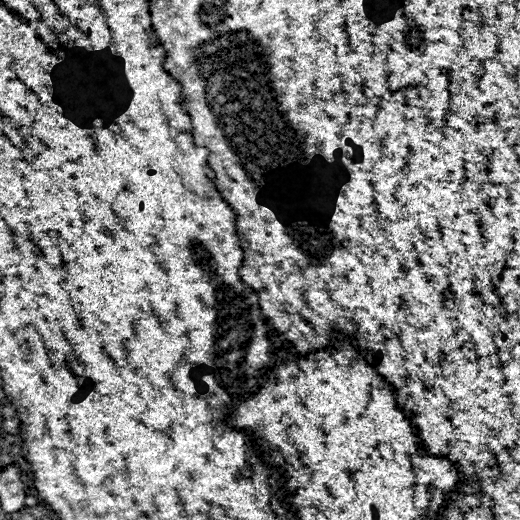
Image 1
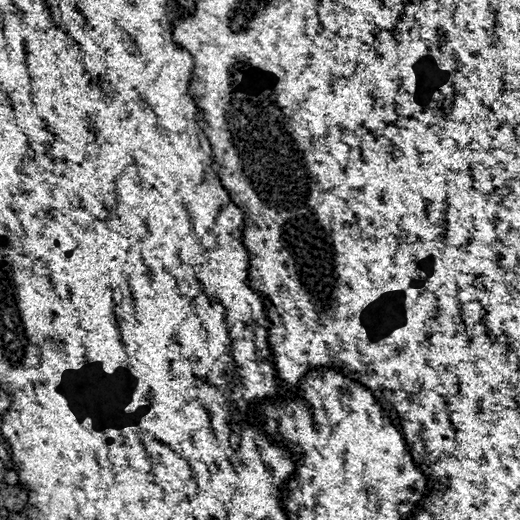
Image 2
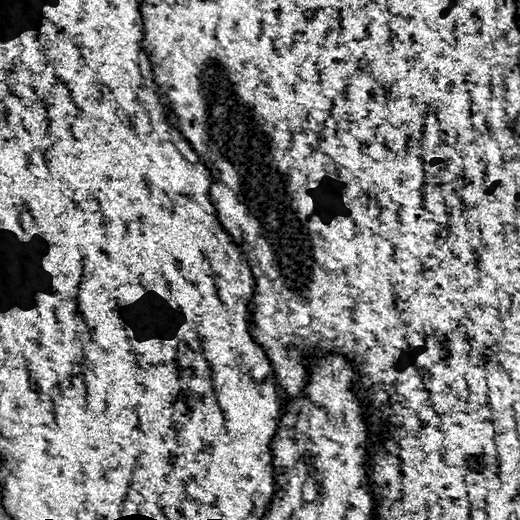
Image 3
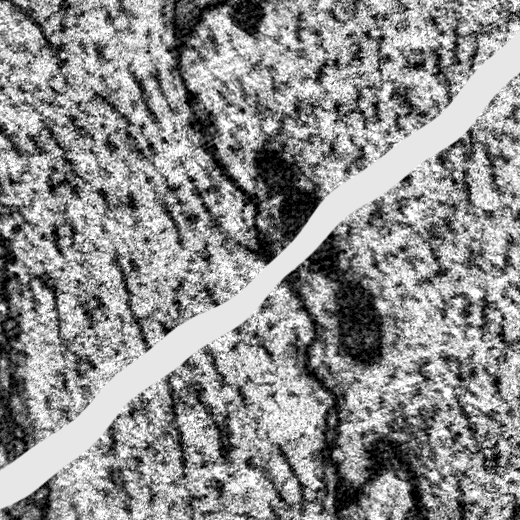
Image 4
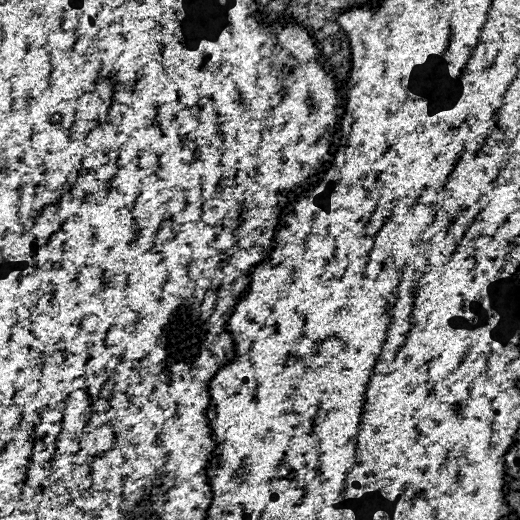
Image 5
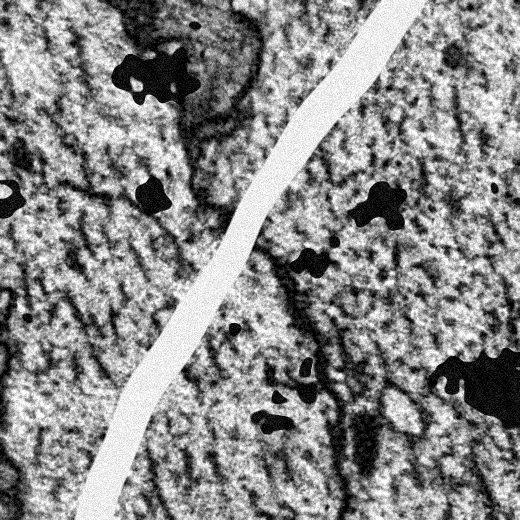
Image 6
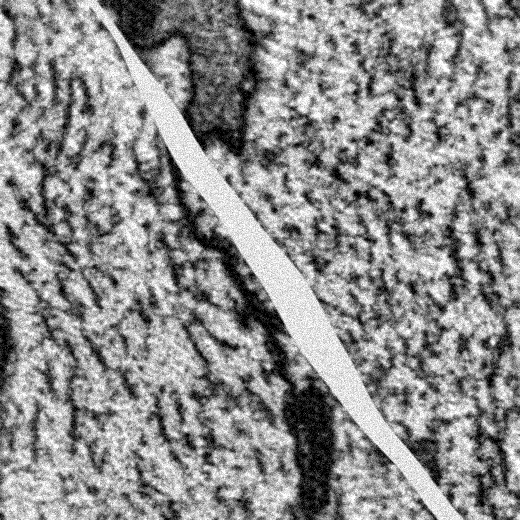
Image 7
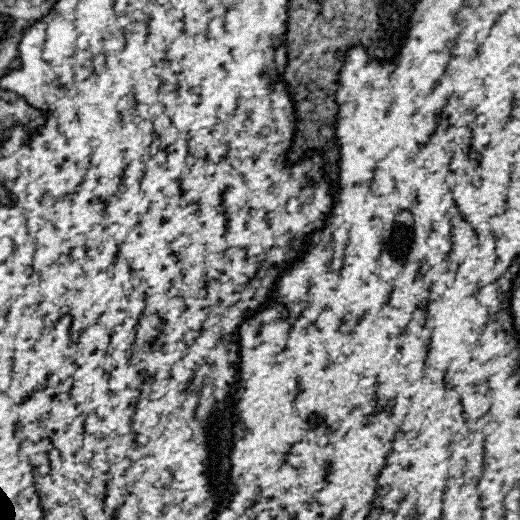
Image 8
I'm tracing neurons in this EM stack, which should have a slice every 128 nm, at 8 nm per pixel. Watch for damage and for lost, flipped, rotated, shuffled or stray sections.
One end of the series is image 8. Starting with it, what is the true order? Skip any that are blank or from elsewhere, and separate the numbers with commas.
8, 7, 6, 5, 4, 3, 2, 1

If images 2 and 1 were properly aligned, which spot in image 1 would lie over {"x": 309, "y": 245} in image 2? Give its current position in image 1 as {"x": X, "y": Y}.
{"x": 306, "y": 237}

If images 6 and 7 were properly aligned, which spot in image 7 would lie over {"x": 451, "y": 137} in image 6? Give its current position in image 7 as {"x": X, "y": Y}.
{"x": 444, "y": 97}

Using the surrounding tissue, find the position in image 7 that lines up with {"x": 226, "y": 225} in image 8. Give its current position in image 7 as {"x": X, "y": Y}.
{"x": 316, "y": 230}

